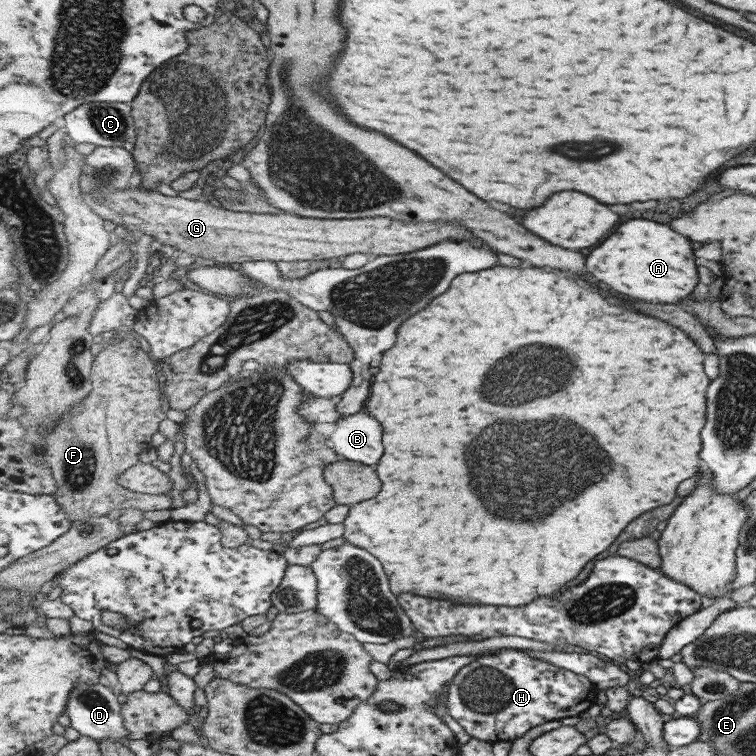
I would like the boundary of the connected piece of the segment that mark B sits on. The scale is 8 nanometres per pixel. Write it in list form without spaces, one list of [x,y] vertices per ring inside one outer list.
[[[365,410],[337,421],[329,440],[342,458],[371,466],[377,464],[385,452],[383,426],[363,412]]]

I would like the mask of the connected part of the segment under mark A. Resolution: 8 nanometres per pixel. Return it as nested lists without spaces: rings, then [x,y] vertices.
[[[629,220],[587,256],[589,272],[609,288],[647,302],[679,304],[697,284],[697,270],[687,238],[667,224]]]

